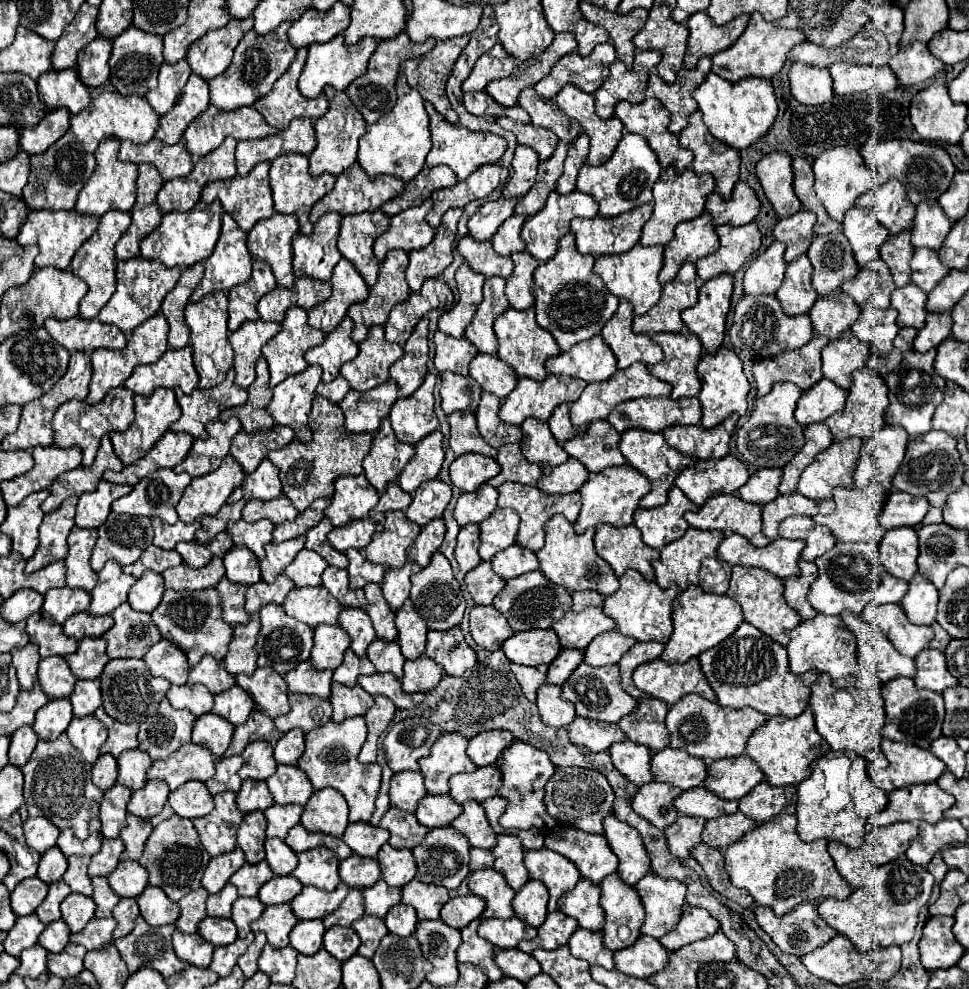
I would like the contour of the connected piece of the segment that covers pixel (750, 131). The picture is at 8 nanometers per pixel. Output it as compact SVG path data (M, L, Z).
M711 71L705 81L693 91L693 99L703 113L703 121L709 133L729 147L735 147L737 151L747 149L757 139L761 139L771 129L771 123L775 121L775 115L779 111L771 81L759 77L747 77L743 81L731 83Z

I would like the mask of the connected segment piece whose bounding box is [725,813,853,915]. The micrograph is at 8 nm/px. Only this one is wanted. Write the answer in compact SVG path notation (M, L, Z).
M777 815L725 851L725 869L731 883L747 889L757 905L771 907L775 915L785 915L803 901L823 901L827 897L847 899L853 893L851 885L839 875L827 853L827 841L805 843L799 839L795 827L795 815Z

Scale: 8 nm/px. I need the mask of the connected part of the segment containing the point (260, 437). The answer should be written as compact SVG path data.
M275 425L269 431L257 431L257 433L245 433L239 431L231 439L231 455L241 463L245 473L251 473L257 469L257 465L267 457L271 449L281 449L293 441L295 433L291 427Z

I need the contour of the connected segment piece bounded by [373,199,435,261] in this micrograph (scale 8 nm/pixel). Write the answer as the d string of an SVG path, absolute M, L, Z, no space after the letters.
M425 199L419 207L411 207L409 211L401 211L399 215L395 215L389 229L381 233L379 239L375 239L375 257L383 261L385 253L391 249L403 249L409 253L411 249L427 247L435 237L435 229L425 221L425 215L431 207L431 199Z

